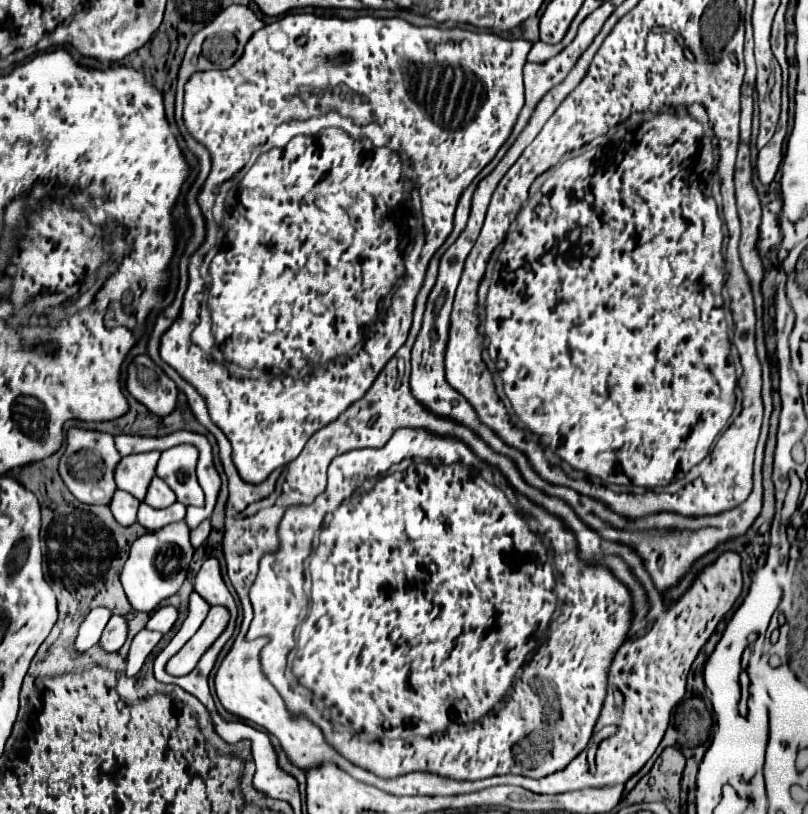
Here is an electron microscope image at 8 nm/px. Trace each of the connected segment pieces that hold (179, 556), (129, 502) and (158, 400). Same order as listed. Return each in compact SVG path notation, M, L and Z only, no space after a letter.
M184 521L170 523L164 529L154 533L146 533L132 543L130 557L122 569L120 581L126 591L128 601L136 611L154 611L166 597L172 597L184 583L190 561L194 555L194 547L190 543L190 529Z
M116 491L114 497L112 497L112 503L110 503L110 509L112 509L114 519L116 519L120 525L128 527L128 525L132 525L132 523L136 521L138 505L140 505L140 501L136 501L130 493L126 493L126 491Z
M148 355L128 363L128 391L158 417L170 415L178 405L176 383Z

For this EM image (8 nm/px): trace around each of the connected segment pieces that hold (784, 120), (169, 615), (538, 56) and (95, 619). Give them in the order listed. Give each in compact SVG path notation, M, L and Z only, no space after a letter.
M782 115L780 123L778 123L778 129L776 129L776 135L758 153L756 171L758 171L758 177L760 177L760 181L764 185L772 183L772 179L774 179L776 171L778 171L778 165L782 161L782 143L784 143L786 131L788 131L788 115Z
M160 607L160 609L150 617L150 621L146 623L146 629L166 633L166 631L172 629L172 625L176 623L176 619L178 619L178 609L176 609L176 607Z
M568 33L568 35L566 35L560 43L556 43L556 45L546 45L546 43L538 41L538 43L534 43L534 45L532 45L532 51L530 51L530 55L528 55L528 61L544 63L546 59L554 57L556 53L560 53L560 51L562 51L570 41L572 41L572 33Z
M104 607L92 609L86 615L84 623L80 625L80 631L78 631L78 637L76 637L76 649L86 651L86 649L94 647L100 641L100 635L102 635L102 631L104 631L110 617L112 617L112 613Z

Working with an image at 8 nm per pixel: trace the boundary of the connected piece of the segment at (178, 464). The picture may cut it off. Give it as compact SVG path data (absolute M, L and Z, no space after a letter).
M178 445L162 453L156 475L164 479L184 505L202 505L204 493L196 481L198 451L192 445Z

